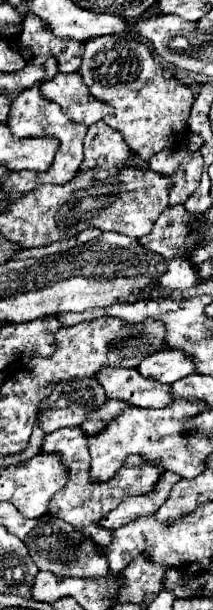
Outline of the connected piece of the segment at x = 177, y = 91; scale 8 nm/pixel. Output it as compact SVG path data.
M130 34L88 40L80 74L90 88L90 94L114 108L104 122L124 136L128 148L132 148L136 156L148 162L162 150L184 146L188 132L186 120L190 116L194 94L154 60L150 48L142 40L136 40Z

